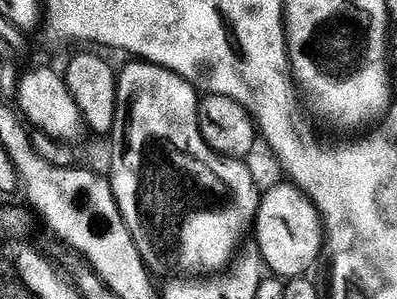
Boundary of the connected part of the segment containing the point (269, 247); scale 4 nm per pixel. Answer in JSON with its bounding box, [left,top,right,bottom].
[255,185,323,281]

